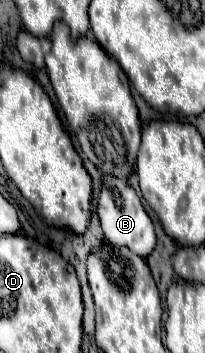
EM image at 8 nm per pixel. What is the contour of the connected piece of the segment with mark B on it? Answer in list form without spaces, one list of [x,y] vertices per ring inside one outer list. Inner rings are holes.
[[[104,176],[104,186],[100,192],[100,200],[98,200],[98,216],[100,216],[102,230],[104,230],[108,244],[126,246],[142,258],[146,258],[154,250],[154,246],[156,246],[154,224],[152,224],[148,212],[144,210],[136,190],[130,184],[122,182],[114,176]]]

